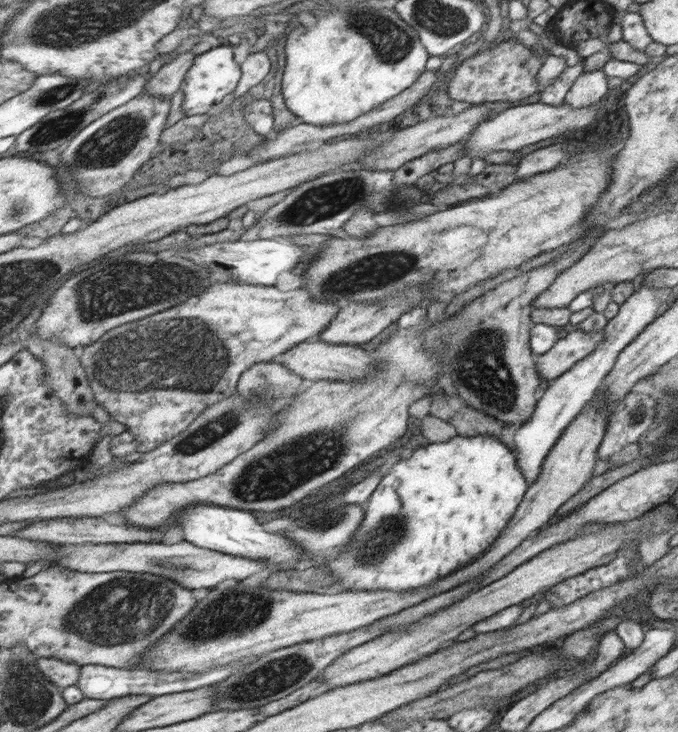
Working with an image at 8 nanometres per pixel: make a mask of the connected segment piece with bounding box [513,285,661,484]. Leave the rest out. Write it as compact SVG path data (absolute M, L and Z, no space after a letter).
M641 285L633 291L620 305L612 319L607 320L603 340L597 343L595 349L581 361L573 364L564 374L553 380L551 386L545 386L539 402L535 406L531 418L525 421L513 436L513 446L517 454L518 469L526 476L527 482L535 482L541 468L543 458L549 449L556 443L561 431L583 410L587 402L591 401L603 378L607 377L613 363L621 350L631 343L635 337L655 320L658 309L658 289L649 285Z

